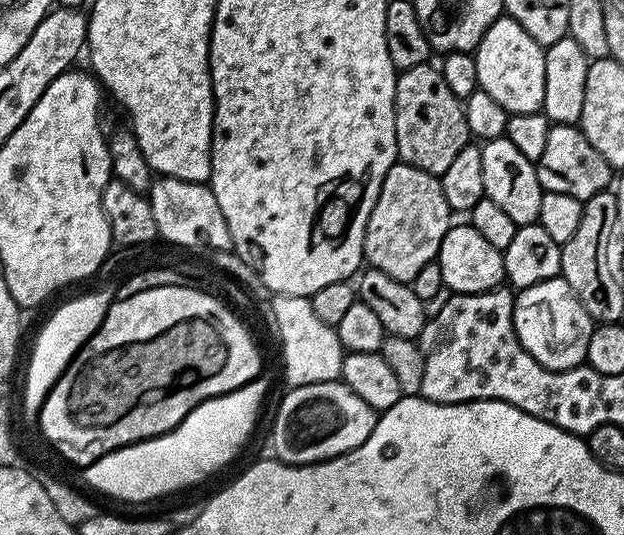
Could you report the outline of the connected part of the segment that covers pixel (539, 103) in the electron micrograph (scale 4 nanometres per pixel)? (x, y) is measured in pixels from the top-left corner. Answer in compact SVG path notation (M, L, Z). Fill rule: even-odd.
M501 17L486 29L482 41L474 52L478 65L479 90L490 93L502 109L511 114L534 113L544 106L546 93L546 65L544 64L545 48L540 46L518 21L511 17Z

